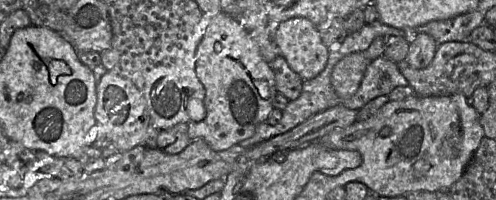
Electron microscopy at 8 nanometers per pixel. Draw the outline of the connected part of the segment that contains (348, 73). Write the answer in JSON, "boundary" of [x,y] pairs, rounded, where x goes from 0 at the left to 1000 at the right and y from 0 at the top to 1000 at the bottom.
{"boundary":[[[758,190],[740,245],[706,265],[673,325],[667,420],[685,500],[700,500],[720,460],[740,325],[772,275],[776,195]]]}

